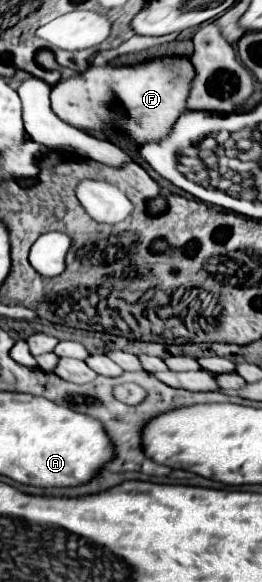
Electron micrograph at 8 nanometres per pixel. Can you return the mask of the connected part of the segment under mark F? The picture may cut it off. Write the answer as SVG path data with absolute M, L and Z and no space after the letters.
M183 61L175 71L167 71L161 65L151 65L147 69L91 65L85 73L75 75L67 81L59 81L51 91L51 105L61 121L77 129L103 133L113 121L109 105L113 101L119 101L119 105L129 115L121 121L121 129L127 133L131 143L143 145L151 139L161 139L171 129L171 123L175 123L175 119L183 113L183 103L189 95L193 77L195 69L189 61Z

